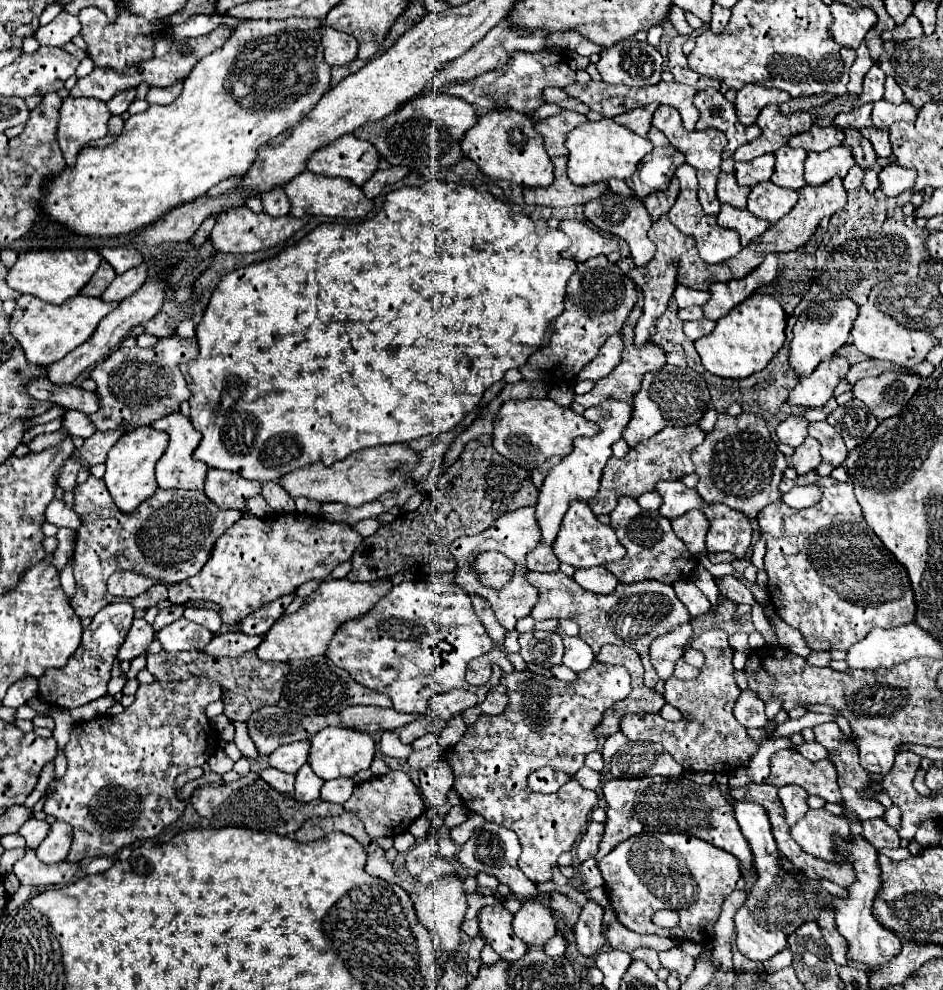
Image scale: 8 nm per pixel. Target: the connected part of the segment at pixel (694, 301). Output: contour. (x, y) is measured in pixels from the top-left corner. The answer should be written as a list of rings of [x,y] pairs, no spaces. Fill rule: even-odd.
[[[677,285],[675,289],[675,301],[677,305],[683,307],[691,307],[691,305],[705,305],[709,301],[711,293],[709,291],[699,291],[699,289],[689,289],[685,285]]]

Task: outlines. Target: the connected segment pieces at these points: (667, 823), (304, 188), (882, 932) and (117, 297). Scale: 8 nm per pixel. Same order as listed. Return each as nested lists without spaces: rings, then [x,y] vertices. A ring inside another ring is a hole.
[[[637,777],[637,779],[611,779],[603,785],[603,799],[607,803],[605,835],[599,845],[597,861],[601,861],[617,843],[637,833],[685,833],[699,837],[727,853],[735,855],[747,869],[753,867],[753,853],[749,841],[741,833],[733,815],[733,805],[713,785],[697,785],[685,777]]]
[[[311,171],[301,173],[289,185],[285,185],[285,195],[291,203],[291,217],[303,217],[303,215],[327,215],[327,217],[345,217],[345,219],[363,219],[371,209],[373,201],[363,195],[363,191],[357,185],[351,185],[345,179],[337,177],[323,177],[315,175]]]
[[[851,837],[851,841],[843,841],[843,839],[835,839],[835,845],[841,853],[847,855],[847,863],[851,863],[857,871],[857,883],[853,883],[847,891],[849,891],[849,897],[847,899],[833,899],[831,901],[831,907],[821,907],[819,911],[819,919],[817,919],[817,925],[823,933],[823,939],[827,941],[827,945],[831,947],[831,957],[837,965],[849,965],[849,967],[855,967],[855,969],[863,969],[865,973],[869,973],[869,967],[871,967],[871,973],[875,969],[879,969],[881,965],[889,963],[889,959],[893,959],[899,951],[901,951],[901,941],[889,931],[885,929],[873,915],[871,915],[871,905],[873,905],[873,899],[877,895],[877,891],[881,889],[881,879],[879,879],[879,861],[877,861],[877,851],[873,845],[869,845],[869,841],[865,837]],[[845,939],[847,939],[847,945],[849,945],[849,951],[845,953],[847,945],[845,945]],[[849,959],[853,961],[863,961],[867,965],[853,965]]]
[[[141,263],[135,269],[129,269],[123,275],[117,275],[113,279],[113,283],[105,289],[101,299],[103,301],[121,301],[121,299],[133,295],[145,283],[145,277],[149,277],[149,269],[145,263]]]

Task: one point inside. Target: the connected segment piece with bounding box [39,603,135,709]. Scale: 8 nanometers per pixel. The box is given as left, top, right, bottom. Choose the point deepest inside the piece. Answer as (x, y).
(85, 677)

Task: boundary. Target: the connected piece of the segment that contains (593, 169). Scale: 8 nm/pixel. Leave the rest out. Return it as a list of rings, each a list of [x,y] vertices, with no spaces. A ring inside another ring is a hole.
[[[611,119],[601,121],[587,121],[575,127],[565,141],[569,149],[569,163],[567,163],[567,175],[575,185],[589,185],[609,179],[629,179],[637,165],[643,161],[643,157],[651,151],[651,141],[635,135],[633,131],[625,129],[623,125],[617,125]]]

